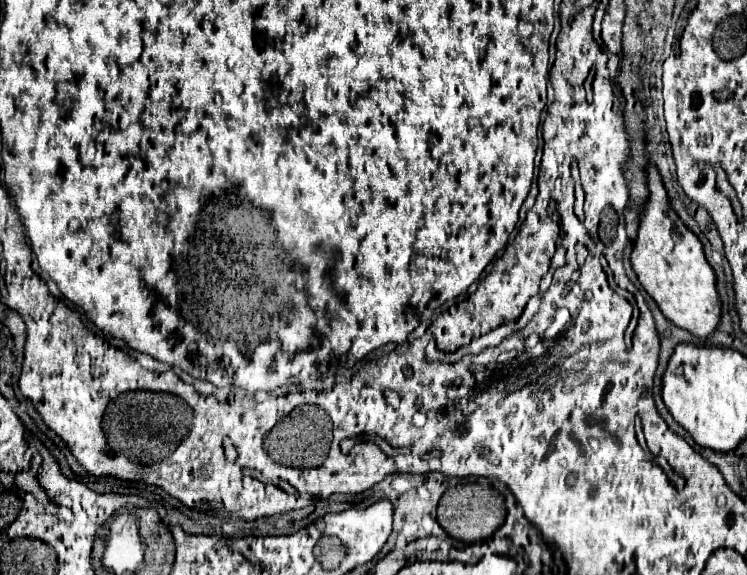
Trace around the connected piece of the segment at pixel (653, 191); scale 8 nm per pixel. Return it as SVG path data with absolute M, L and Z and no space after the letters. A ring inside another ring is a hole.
M648 166L648 188L650 198L642 214L636 246L630 254L634 272L638 274L642 288L654 298L662 314L674 326L684 328L700 340L706 340L718 330L722 320L722 302L716 290L716 272L708 264L698 236L690 232L670 208L660 174L654 166ZM672 230L678 230L682 238L674 240Z

